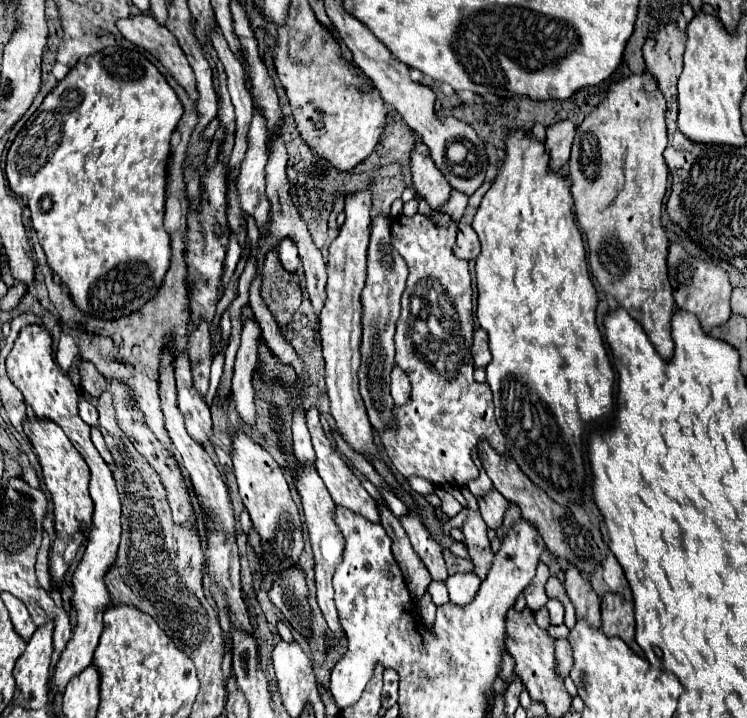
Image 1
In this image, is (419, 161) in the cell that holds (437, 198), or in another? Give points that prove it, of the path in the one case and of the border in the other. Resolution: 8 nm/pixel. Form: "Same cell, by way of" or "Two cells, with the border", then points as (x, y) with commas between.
Same cell, by way of (435, 185)

